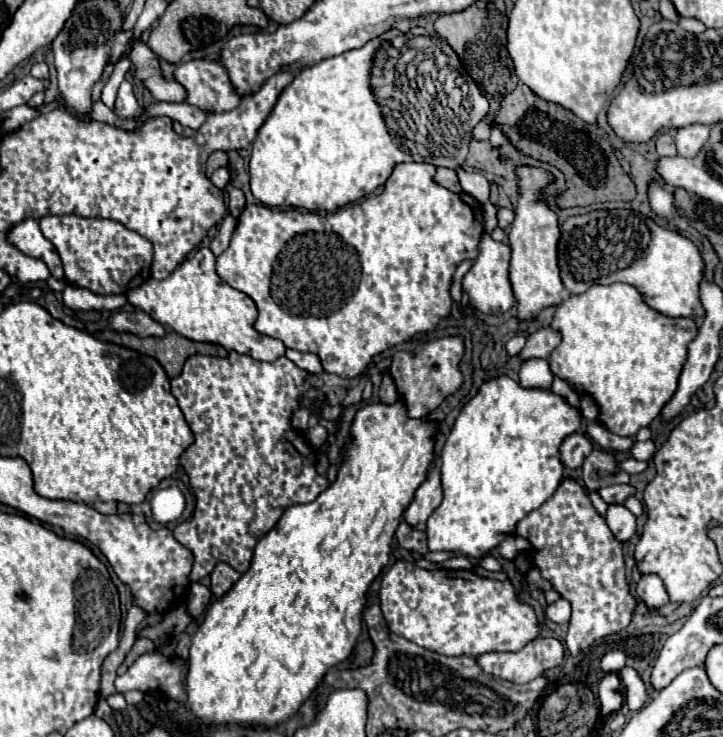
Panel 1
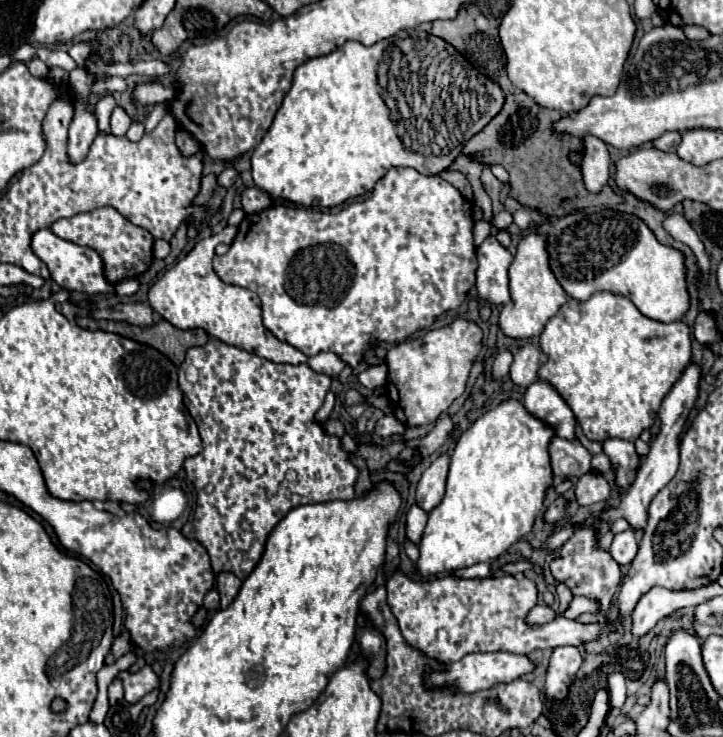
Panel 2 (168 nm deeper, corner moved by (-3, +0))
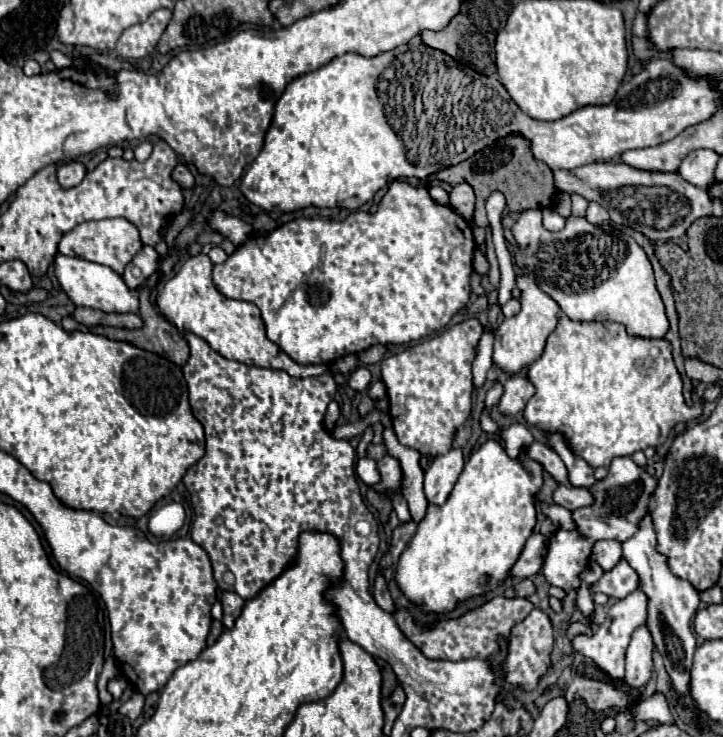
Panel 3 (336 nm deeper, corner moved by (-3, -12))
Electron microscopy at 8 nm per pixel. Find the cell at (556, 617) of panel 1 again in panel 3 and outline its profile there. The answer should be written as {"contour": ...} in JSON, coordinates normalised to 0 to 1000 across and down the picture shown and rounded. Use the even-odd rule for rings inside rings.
{"contour":[[[739,825],[719,847],[708,852],[703,893],[700,893],[700,920],[708,928],[719,928],[725,936],[739,936],[744,920],[758,909],[761,901],[761,877],[765,877],[765,853],[759,839],[744,825]]]}

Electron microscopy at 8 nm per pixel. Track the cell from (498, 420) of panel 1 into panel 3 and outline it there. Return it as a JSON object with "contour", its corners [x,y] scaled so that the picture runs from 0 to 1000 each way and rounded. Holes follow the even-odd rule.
{"contour":[[[672,597],[658,613],[650,616],[620,678],[611,687],[592,687],[589,703],[578,711],[567,738],[553,752],[548,790],[556,803],[589,830],[622,830],[636,814],[686,801],[739,722],[741,676],[752,657],[750,643],[750,630],[730,619],[728,605],[719,608],[719,621],[705,621],[689,597]]]}

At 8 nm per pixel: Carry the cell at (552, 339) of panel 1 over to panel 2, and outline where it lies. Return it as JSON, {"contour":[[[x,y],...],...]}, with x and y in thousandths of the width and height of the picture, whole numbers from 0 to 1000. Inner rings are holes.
{"contour":[[[728,467],[711,480],[711,491],[705,497],[705,516],[714,524],[730,526],[736,518],[744,516],[744,499],[750,494],[752,483],[744,469]]]}

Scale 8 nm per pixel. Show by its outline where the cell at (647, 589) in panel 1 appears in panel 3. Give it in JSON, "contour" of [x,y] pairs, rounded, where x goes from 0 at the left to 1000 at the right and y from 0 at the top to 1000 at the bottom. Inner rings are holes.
{"contour":[[[893,847],[882,849],[874,860],[869,885],[866,885],[866,917],[863,925],[874,934],[888,934],[899,923],[902,912],[902,879],[905,868]]]}

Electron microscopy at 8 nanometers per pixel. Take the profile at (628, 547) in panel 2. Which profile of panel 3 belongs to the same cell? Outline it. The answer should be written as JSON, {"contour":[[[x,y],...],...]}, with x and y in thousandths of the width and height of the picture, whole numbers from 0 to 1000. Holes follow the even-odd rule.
{"contour":[[[858,757],[858,763],[844,776],[838,776],[819,801],[835,803],[838,809],[858,814],[858,811],[869,809],[880,795],[882,795],[882,779],[863,757]]]}

